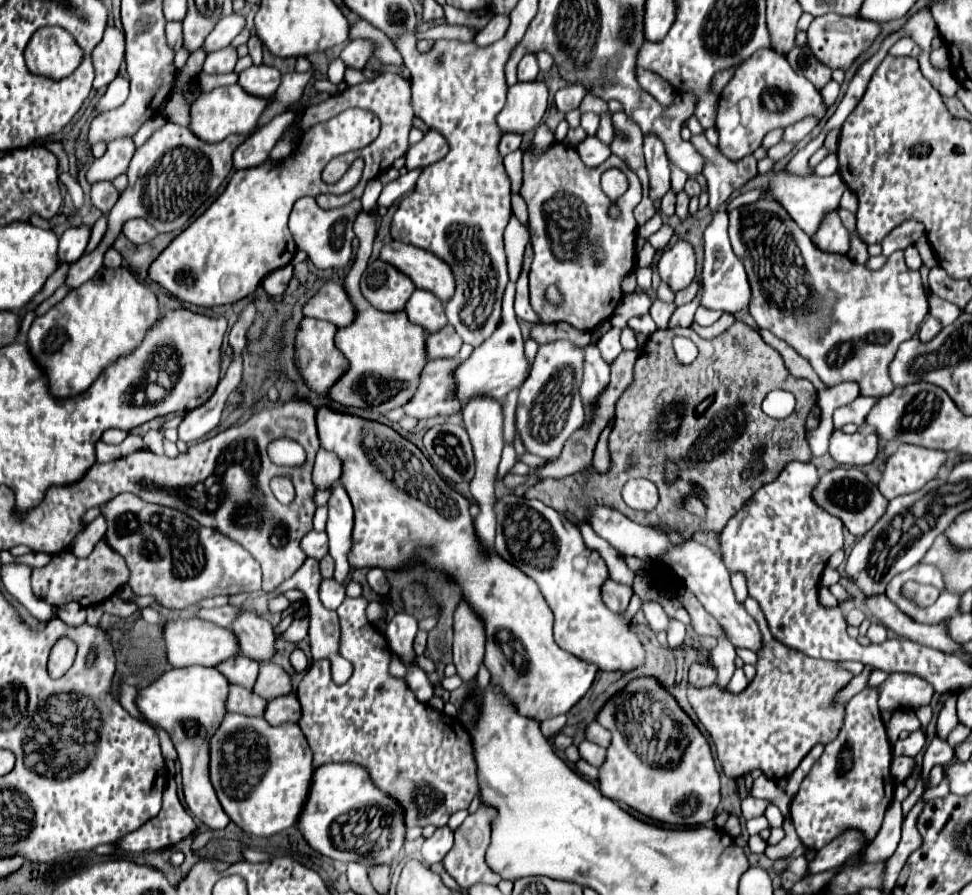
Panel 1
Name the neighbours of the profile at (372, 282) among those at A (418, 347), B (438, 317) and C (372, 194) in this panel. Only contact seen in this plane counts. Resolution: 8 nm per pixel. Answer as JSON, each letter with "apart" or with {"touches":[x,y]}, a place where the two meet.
{"A":{"touches":[366,298]},"B":{"touches":[409,298]},"C":"apart"}

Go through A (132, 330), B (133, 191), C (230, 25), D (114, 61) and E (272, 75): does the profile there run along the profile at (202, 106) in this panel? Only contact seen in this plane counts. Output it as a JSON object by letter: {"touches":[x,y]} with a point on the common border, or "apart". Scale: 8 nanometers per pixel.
{"A":"apart","B":{"touches":[213,142]},"C":"apart","D":"apart","E":{"touches":[250,94]}}

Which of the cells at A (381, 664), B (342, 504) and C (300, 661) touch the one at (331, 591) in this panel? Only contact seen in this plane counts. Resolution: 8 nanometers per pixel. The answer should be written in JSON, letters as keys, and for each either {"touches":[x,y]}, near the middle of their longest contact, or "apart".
{"A":{"touches":[340,603]},"B":{"touches":[338,581]},"C":"apart"}

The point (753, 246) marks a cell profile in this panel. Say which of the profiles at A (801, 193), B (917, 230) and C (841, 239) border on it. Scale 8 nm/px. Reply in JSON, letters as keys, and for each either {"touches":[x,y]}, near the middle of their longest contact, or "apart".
{"A":{"touches":[789,215]},"B":{"touches":[894,252]},"C":{"touches":[823,250]}}

